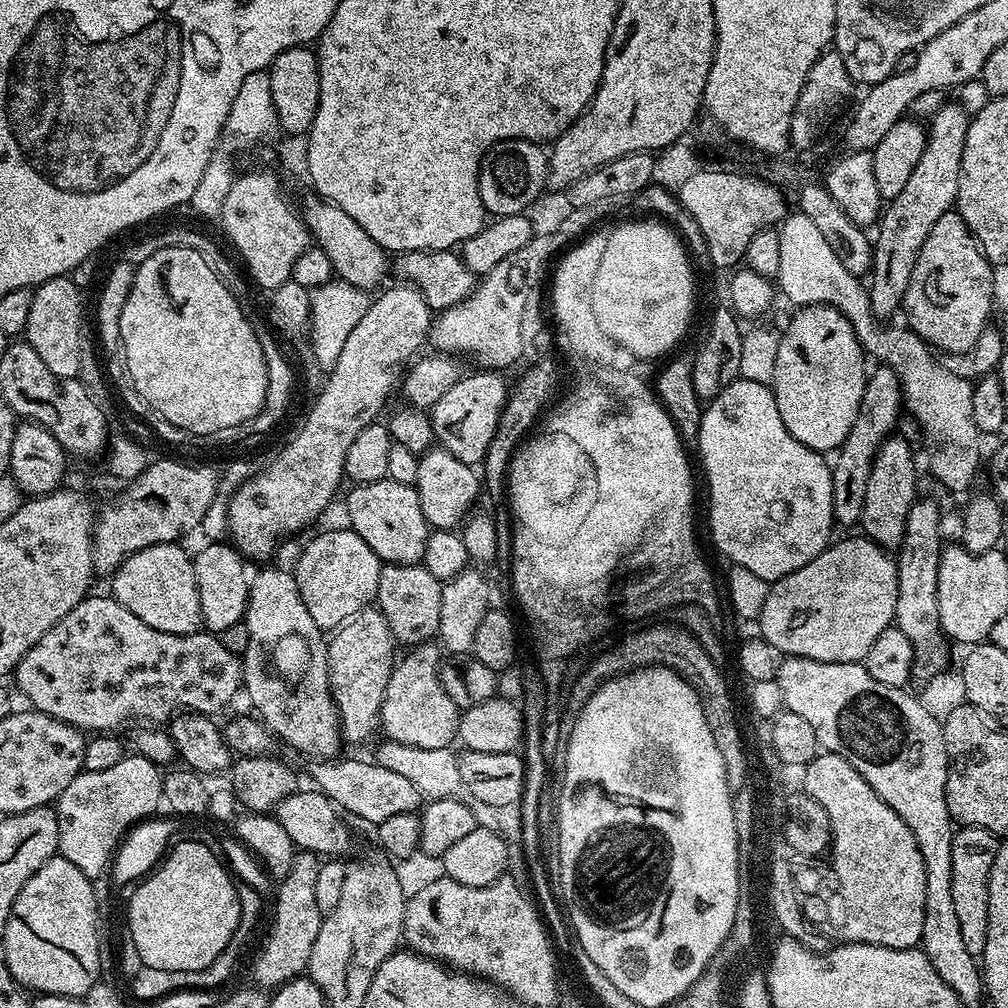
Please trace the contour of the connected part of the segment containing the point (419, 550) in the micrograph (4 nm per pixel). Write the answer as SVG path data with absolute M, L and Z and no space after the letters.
M385 478L369 484L358 484L349 489L348 501L344 504L345 510L348 511L349 522L347 521L347 523L350 525L351 531L356 532L358 538L362 538L362 542L366 542L366 546L370 546L370 550L374 550L376 557L384 564L421 563L426 550L430 525L422 514L422 502L418 502L415 487Z

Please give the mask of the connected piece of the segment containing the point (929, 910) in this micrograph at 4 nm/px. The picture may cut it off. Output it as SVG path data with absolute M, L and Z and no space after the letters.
M790 656L779 661L774 677L780 686L780 699L783 707L789 712L799 714L808 725L814 729L814 734L818 738L820 748L826 752L833 752L842 758L846 758L846 762L850 762L850 766L854 766L854 770L858 770L858 774L862 774L862 778L866 778L866 782L876 793L878 798L882 798L886 802L886 806L890 806L890 810L894 810L894 814L898 814L898 818L902 818L902 822L906 822L906 826L910 826L910 834L914 834L914 842L918 842L920 853L922 854L922 862L926 866L926 906L924 907L924 917L922 918L922 938L920 944L922 951L926 954L926 958L930 958L930 966L934 966L934 970L938 970L938 978L942 978L942 982L946 982L946 986L950 986L950 990L954 990L954 994L958 994L961 1005L976 1004L980 998L985 995L984 981L982 979L982 968L978 963L977 957L970 954L970 950L966 950L966 945L962 943L962 929L958 926L958 913L954 910L954 893L952 887L951 871L952 871L952 833L954 831L954 821L950 810L946 806L946 778L948 777L948 755L946 754L946 742L944 741L944 730L941 721L931 715L929 711L922 706L922 702L915 695L911 696L908 690L904 688L895 688L894 686L882 686L882 682L874 682L874 678L870 678L870 674L864 669L863 663L839 664L838 662L818 662L810 658L802 658L801 656Z

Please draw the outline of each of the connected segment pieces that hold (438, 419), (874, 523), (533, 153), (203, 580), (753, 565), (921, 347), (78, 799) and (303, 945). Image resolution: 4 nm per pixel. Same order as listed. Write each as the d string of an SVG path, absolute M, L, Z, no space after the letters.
M476 370L473 376L461 375L460 380L454 382L454 386L450 386L450 390L446 390L446 394L442 394L442 398L438 398L438 402L430 410L435 443L450 454L454 454L454 458L458 458L458 462L476 466L484 459L486 450L490 446L490 438L494 438L494 430L498 426L500 412L508 400L510 384L500 376L503 375L496 370Z
M893 434L885 440L883 446L880 447L880 453L876 456L874 466L870 470L870 482L866 486L866 502L862 506L862 514L860 515L859 527L862 529L863 535L879 544L880 547L889 550L899 549L906 530L906 514L910 514L910 506L918 498L918 492L916 492L916 464L912 461L910 445L912 444L900 434Z
M500 140L488 150L480 163L480 197L485 213L496 218L527 213L548 183L549 153L540 148L534 140Z
M208 542L200 553L192 556L198 586L198 602L203 627L210 633L224 634L227 628L239 625L248 611L250 572L244 569L245 557L228 542Z
M738 379L730 386L726 386L726 390L722 390L722 394L718 394L715 400L703 409L700 417L698 454L700 454L701 462L704 463L704 476L708 479L708 528L712 531L712 540L716 543L717 550L729 560L727 562L729 565L745 568L750 570L750 574L758 574L758 578L775 582L784 576L794 574L794 570L806 566L806 562L818 558L818 554L822 554L824 549L829 547L830 541L833 539L832 528L834 529L832 470L829 461L821 453L815 452L814 449L802 442L798 442L798 438L794 438L788 433L782 422L782 414L778 414L776 395L772 393L769 385Z
M799 212L789 213L779 225L779 241L781 243L781 265L776 277L777 287L797 307L814 304L832 304L851 323L855 336L859 338L860 346L872 359L878 359L885 367L894 369L900 376L903 386L905 409L917 422L922 432L925 432L933 448L930 454L930 470L933 476L948 490L962 492L969 488L978 470L978 448L976 446L980 433L974 425L973 383L962 374L961 376L948 370L936 362L932 356L931 347L912 329L888 328L878 326L872 313L867 285L852 274L844 266L837 252L830 246L826 238L819 232L819 227L810 218Z
M128 754L122 762L118 762L109 769L98 771L81 771L75 776L59 796L55 803L56 817L58 818L59 855L66 857L70 862L82 870L91 880L104 871L107 871L113 856L125 834L136 823L151 817L163 801L163 775L159 767L139 754Z
M297 851L292 859L290 870L279 881L280 889L276 892L276 917L272 920L272 933L260 952L252 972L261 989L275 990L297 979L307 969L310 950L314 950L314 938L318 938L318 930L322 914L318 910L318 901L314 894L321 861L315 852Z

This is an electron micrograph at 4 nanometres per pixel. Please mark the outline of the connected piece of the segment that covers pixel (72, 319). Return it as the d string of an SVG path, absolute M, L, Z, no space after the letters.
M71 275L55 276L34 291L34 303L30 305L30 322L26 322L26 339L42 362L46 362L46 370L50 374L58 374L62 378L71 380L79 377L80 363L84 360L84 352L80 349L80 327L84 324L84 308L80 305L80 288L72 281Z

